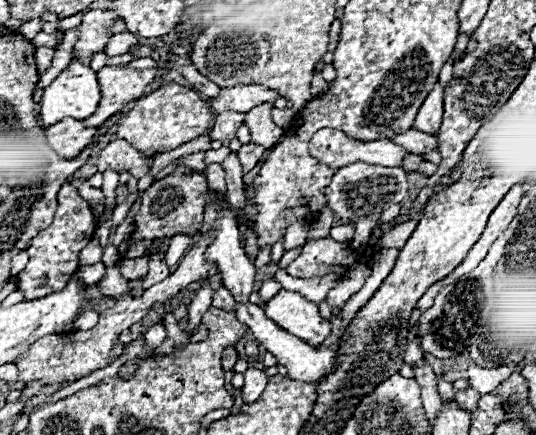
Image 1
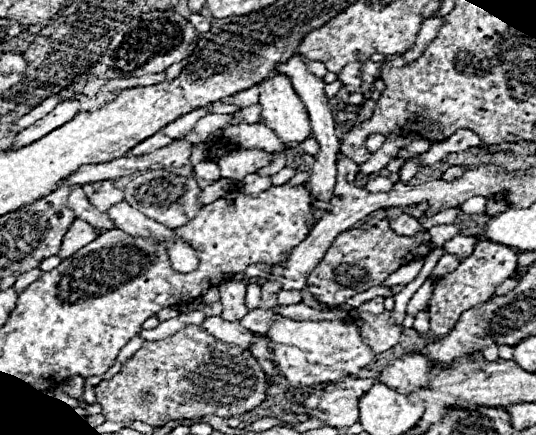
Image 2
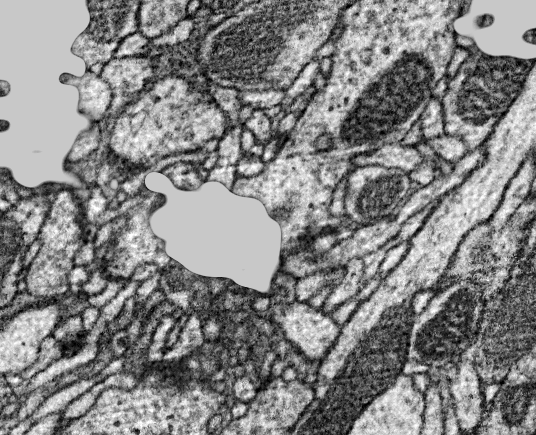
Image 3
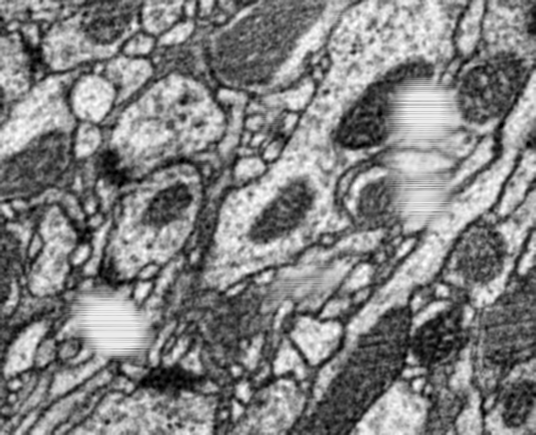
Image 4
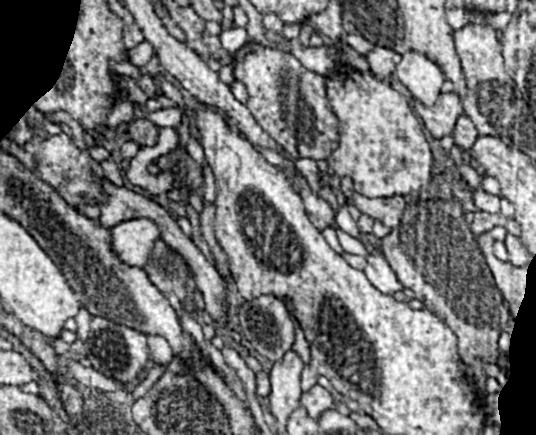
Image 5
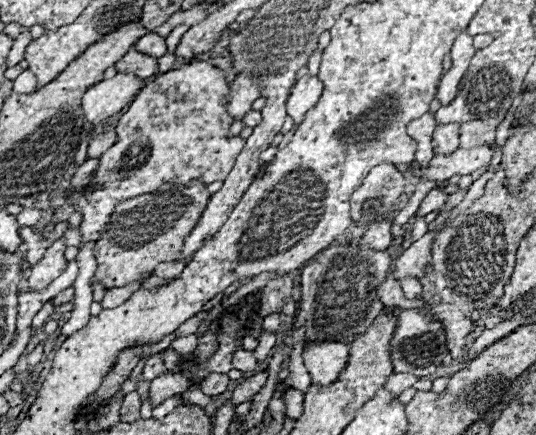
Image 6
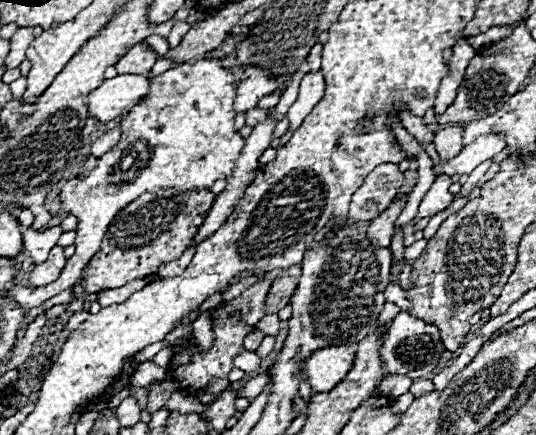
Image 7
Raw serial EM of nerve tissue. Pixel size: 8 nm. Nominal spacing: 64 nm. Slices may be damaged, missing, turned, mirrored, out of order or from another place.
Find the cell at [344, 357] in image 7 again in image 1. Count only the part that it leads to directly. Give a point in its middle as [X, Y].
[295, 315]

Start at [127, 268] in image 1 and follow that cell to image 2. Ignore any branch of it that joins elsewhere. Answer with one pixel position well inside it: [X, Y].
[404, 224]

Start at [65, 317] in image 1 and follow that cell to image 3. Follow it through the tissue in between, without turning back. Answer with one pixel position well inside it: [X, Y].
[10, 347]

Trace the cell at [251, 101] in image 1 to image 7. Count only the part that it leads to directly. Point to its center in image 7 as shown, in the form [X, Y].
[310, 92]

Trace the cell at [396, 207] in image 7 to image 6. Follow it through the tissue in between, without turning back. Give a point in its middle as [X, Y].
[379, 236]

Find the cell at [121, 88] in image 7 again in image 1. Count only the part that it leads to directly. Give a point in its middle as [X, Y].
[75, 94]

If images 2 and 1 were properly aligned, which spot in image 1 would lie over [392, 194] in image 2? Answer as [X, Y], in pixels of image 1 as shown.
[167, 293]

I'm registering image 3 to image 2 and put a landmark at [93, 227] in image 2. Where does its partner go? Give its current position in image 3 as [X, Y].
[421, 132]

